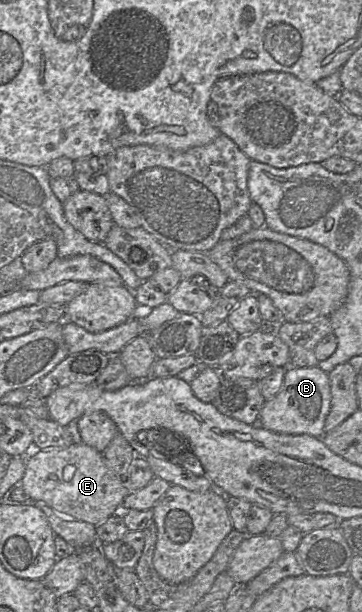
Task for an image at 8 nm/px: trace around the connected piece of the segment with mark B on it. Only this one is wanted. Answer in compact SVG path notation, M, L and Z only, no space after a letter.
M319 366L288 367L280 391L271 399L265 400L258 419L261 427L284 434L308 434L322 437L324 424L331 407L330 380L328 373Z

